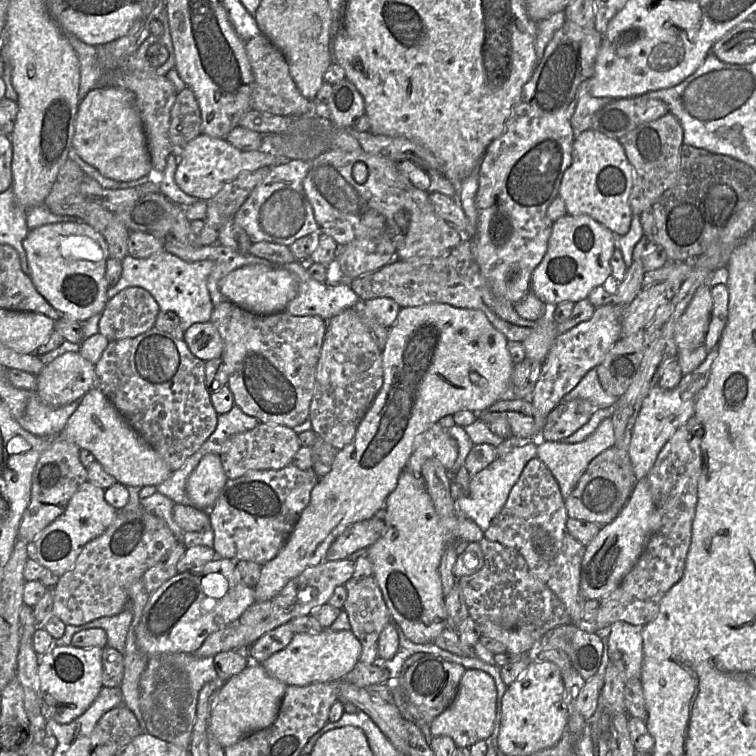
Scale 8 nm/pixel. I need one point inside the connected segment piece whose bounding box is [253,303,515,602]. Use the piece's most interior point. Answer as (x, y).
(438, 359)

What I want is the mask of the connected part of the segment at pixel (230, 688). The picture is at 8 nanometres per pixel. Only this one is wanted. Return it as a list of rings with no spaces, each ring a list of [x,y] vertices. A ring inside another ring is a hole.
[[[261,663],[247,666],[228,679],[215,697],[210,716],[210,728],[225,748],[247,735],[271,726],[278,717],[287,685],[270,676]]]

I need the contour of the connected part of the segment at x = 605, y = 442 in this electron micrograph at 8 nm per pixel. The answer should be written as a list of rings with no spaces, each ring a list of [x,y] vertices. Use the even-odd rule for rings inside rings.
[[[611,418],[604,419],[590,436],[579,443],[571,444],[565,441],[548,441],[540,439],[536,441],[536,444],[537,458],[551,471],[558,482],[562,497],[566,499],[574,490],[589,463],[603,451],[614,447],[615,435],[613,422]]]

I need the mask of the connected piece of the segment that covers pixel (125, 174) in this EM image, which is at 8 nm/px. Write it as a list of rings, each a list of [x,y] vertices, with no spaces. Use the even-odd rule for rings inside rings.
[[[97,87],[79,101],[72,146],[86,163],[117,182],[137,180],[152,171],[135,95],[121,87]]]

